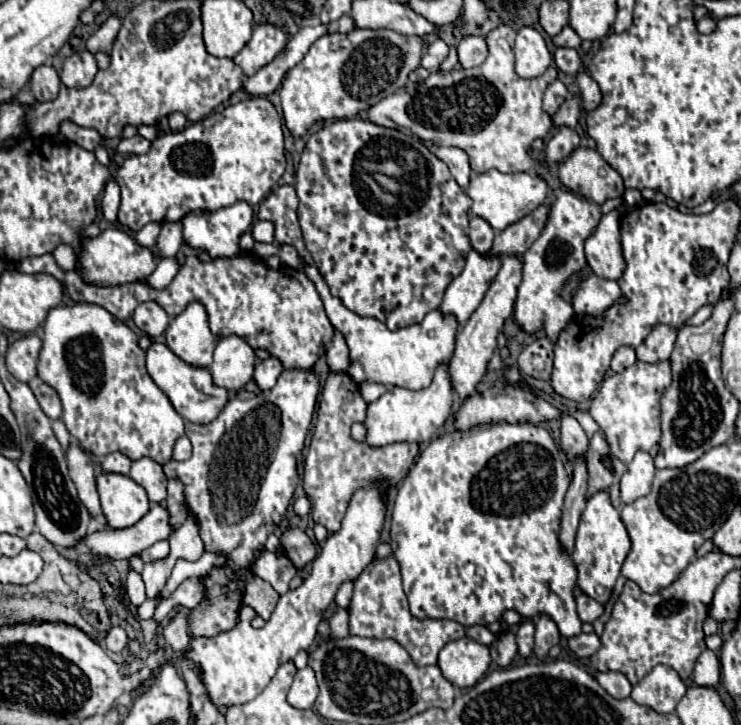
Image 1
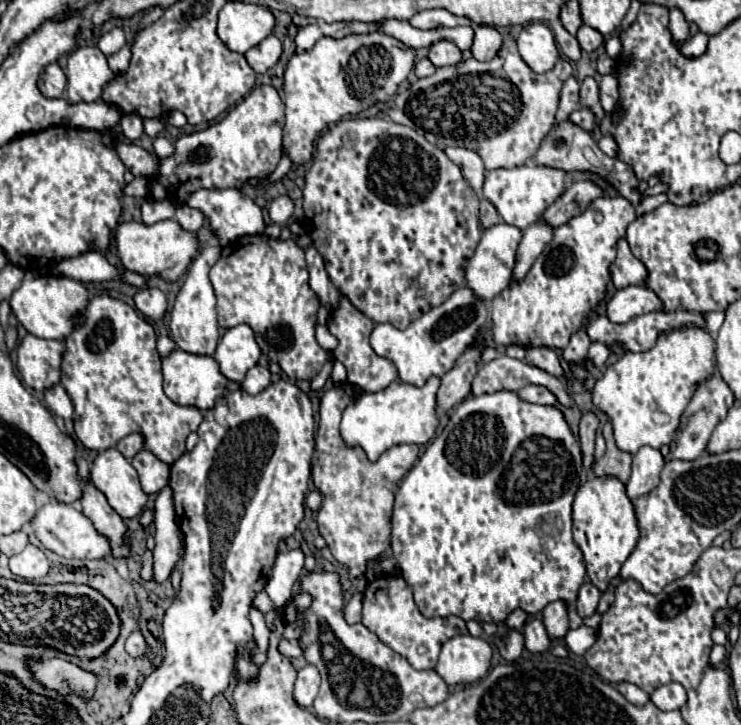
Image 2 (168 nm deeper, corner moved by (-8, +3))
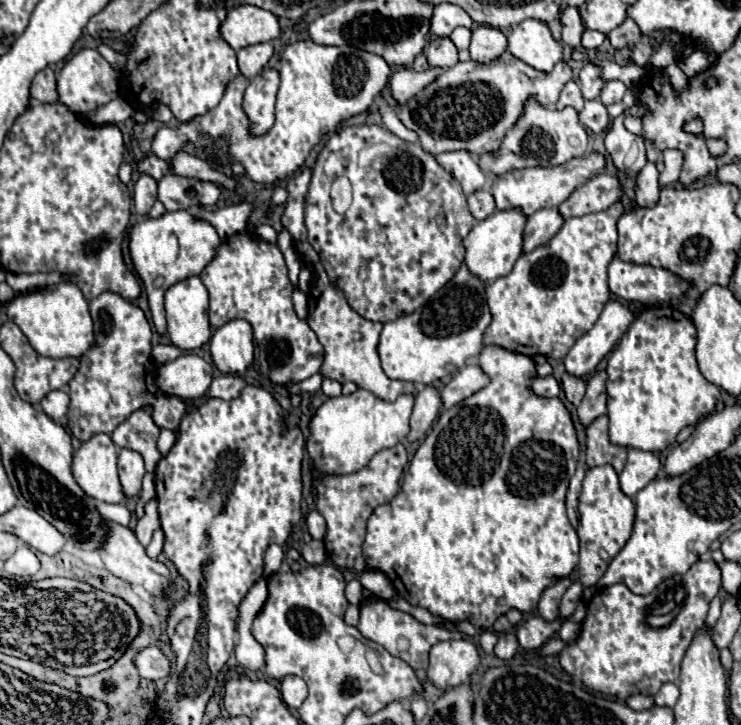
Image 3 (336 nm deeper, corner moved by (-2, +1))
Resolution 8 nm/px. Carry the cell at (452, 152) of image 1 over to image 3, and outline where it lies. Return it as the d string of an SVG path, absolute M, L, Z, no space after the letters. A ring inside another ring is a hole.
M442 152L440 156L436 156L436 160L462 184L466 196L480 190L486 184L486 174L480 170L470 152Z

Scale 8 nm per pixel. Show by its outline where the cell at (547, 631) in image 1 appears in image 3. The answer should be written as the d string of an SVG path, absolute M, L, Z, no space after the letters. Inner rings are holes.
M560 578L556 580L552 586L548 586L542 592L542 598L538 602L538 612L544 620L554 620L558 616L558 604L560 604L560 596L566 592L566 588L572 584L570 578Z

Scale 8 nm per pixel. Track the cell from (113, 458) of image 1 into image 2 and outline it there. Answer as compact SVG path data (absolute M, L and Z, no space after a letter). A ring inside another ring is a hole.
M128 434L126 438L122 438L122 442L116 444L116 448L122 452L124 458L130 460L142 450L142 438L140 438L140 434Z

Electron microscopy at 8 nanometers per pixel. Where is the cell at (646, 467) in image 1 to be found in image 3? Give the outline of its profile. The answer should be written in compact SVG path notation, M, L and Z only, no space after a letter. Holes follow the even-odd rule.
M628 450L628 460L624 470L620 472L620 488L626 496L634 498L638 490L642 490L648 482L652 482L662 464L652 452L642 452L642 450Z

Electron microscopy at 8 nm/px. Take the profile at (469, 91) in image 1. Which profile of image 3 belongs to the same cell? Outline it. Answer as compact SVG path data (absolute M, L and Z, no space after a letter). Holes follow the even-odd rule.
M504 52L504 56L488 64L468 60L444 70L416 100L396 106L396 114L406 128L420 136L420 146L428 154L468 150L480 156L492 152L492 148L500 144L500 136L504 136L520 118L520 112L524 112L524 100L528 100L528 96L536 96L540 104L554 108L560 90L570 78L572 70L566 62L558 62L552 72L540 72L514 58L510 52Z

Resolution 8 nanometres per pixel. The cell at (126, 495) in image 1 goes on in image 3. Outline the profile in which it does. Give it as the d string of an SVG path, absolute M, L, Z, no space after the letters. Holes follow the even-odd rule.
M96 434L74 450L72 474L88 496L112 504L124 500L116 468L116 444L108 434Z

